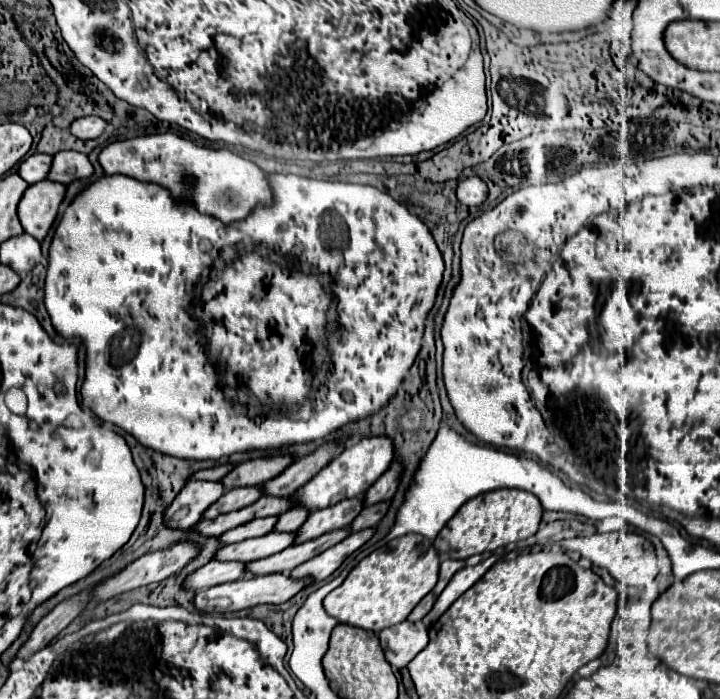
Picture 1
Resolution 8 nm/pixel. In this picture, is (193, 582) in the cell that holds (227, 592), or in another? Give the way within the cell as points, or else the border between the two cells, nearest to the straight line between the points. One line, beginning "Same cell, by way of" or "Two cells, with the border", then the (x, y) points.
Two cells, with the border (195, 592), (203, 591), (208, 589), (208, 587), (214, 587), (214, 585), (237, 581), (250, 575)

